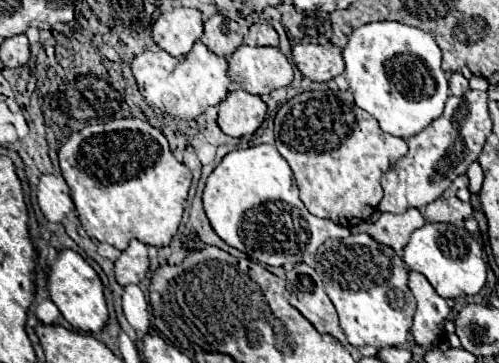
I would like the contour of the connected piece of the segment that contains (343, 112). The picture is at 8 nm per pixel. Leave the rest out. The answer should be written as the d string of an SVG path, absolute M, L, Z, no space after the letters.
M349 90L293 96L275 116L275 138L279 154L295 174L307 210L345 228L369 220L383 198L383 172L407 154L407 142L381 132L375 118L353 104Z

